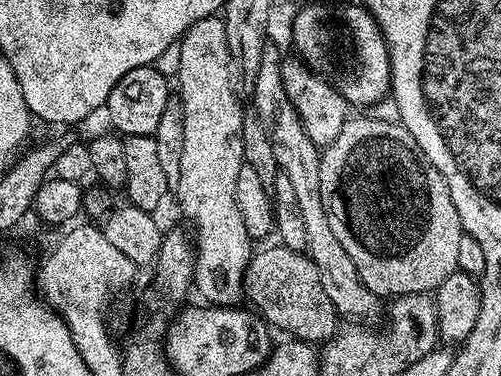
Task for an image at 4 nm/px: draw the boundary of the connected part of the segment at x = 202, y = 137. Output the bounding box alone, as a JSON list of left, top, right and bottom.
[176,16,252,307]

